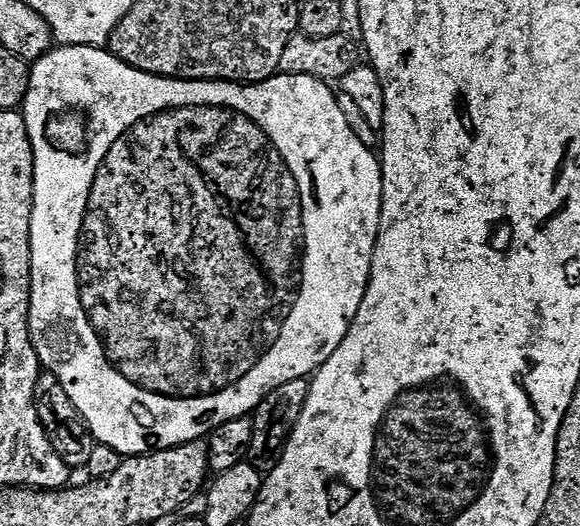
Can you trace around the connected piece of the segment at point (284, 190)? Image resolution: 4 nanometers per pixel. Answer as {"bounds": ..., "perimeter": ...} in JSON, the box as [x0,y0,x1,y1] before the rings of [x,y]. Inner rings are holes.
{"bounds":[23,45,383,457],"perimeter":[[[61,45],[61,46],[58,46],[58,47],[57,47],[57,48],[56,48],[56,49],[54,49],[54,50],[51,50],[51,51],[48,51],[48,53],[46,53],[46,55],[44,55],[44,56],[43,56],[43,58],[41,58],[41,59],[39,59],[39,60],[36,60],[36,62],[34,62],[34,63],[33,63],[33,64],[32,64],[32,67],[31,67],[31,70],[30,70],[30,72],[29,72],[29,92],[28,92],[28,93],[27,93],[27,97],[26,97],[26,98],[25,98],[25,101],[24,101],[24,104],[23,104],[23,114],[24,114],[24,116],[25,116],[25,124],[26,124],[26,125],[27,125],[27,129],[28,129],[28,130],[29,130],[29,140],[30,140],[30,141],[31,141],[31,145],[32,145],[32,146],[33,146],[33,212],[32,212],[32,213],[31,213],[31,241],[30,241],[30,242],[29,242],[29,244],[30,244],[30,245],[31,245],[31,261],[30,261],[30,262],[29,262],[29,336],[30,336],[30,337],[31,337],[31,341],[32,341],[32,342],[33,342],[33,348],[34,348],[34,349],[35,349],[35,353],[36,353],[36,354],[37,354],[37,356],[38,356],[38,357],[39,357],[39,361],[40,361],[40,362],[41,362],[41,366],[42,366],[42,368],[45,368],[45,369],[47,369],[47,371],[48,371],[48,374],[50,374],[50,375],[54,375],[54,376],[55,376],[55,377],[59,377],[59,385],[63,385],[63,389],[67,389],[67,397],[71,397],[71,401],[72,401],[72,402],[73,402],[73,404],[74,404],[74,405],[75,405],[75,409],[79,409],[79,413],[80,413],[80,414],[81,414],[81,417],[82,417],[82,419],[84,419],[84,421],[85,421],[85,424],[87,424],[87,426],[89,426],[89,432],[90,432],[90,434],[91,434],[91,435],[92,435],[92,436],[93,436],[93,438],[94,438],[94,440],[96,440],[96,442],[97,442],[97,443],[98,443],[98,444],[100,444],[100,446],[101,446],[101,443],[102,443],[102,445],[103,445],[103,446],[105,446],[105,447],[110,447],[110,449],[111,449],[111,450],[113,450],[113,451],[118,451],[118,453],[119,453],[119,454],[118,454],[118,456],[121,456],[121,457],[128,457],[128,456],[130,456],[130,455],[148,455],[148,454],[149,454],[149,452],[151,452],[151,451],[166,451],[166,450],[167,450],[167,449],[171,449],[171,448],[172,448],[172,447],[182,447],[182,446],[183,446],[183,444],[185,444],[185,443],[194,443],[194,441],[196,441],[196,440],[197,440],[197,439],[205,439],[205,438],[206,438],[206,437],[208,437],[208,436],[210,436],[210,435],[212,435],[212,434],[213,434],[213,431],[214,431],[214,430],[215,430],[215,429],[219,429],[219,425],[223,425],[223,424],[224,424],[224,423],[226,423],[226,422],[227,422],[227,421],[235,421],[235,420],[236,420],[236,419],[244,419],[244,418],[246,418],[246,417],[249,417],[249,416],[252,416],[252,414],[253,414],[253,412],[254,412],[254,411],[256,411],[256,410],[257,410],[257,406],[259,406],[259,405],[260,405],[260,403],[261,403],[261,402],[262,402],[262,401],[263,401],[263,400],[265,400],[265,399],[266,399],[266,397],[268,397],[268,395],[270,395],[270,394],[271,394],[271,392],[272,392],[272,391],[274,391],[274,390],[275,390],[275,389],[279,389],[279,385],[287,385],[287,384],[288,384],[288,383],[290,383],[290,382],[291,382],[291,381],[295,381],[295,380],[296,380],[296,379],[309,379],[309,378],[310,378],[310,376],[312,376],[312,375],[313,375],[313,374],[314,374],[314,372],[316,372],[316,370],[317,370],[317,368],[318,368],[318,367],[321,367],[321,366],[322,366],[322,365],[324,365],[324,364],[325,364],[325,362],[326,362],[326,361],[328,361],[328,360],[329,360],[329,358],[330,358],[330,357],[331,357],[331,353],[335,353],[335,349],[339,349],[339,345],[343,345],[343,337],[347,337],[347,329],[351,329],[351,325],[352,325],[352,324],[353,324],[353,322],[354,322],[354,321],[355,321],[355,313],[359,313],[359,305],[363,305],[363,297],[364,297],[364,296],[365,296],[365,294],[366,294],[366,293],[367,293],[367,285],[368,285],[368,284],[369,284],[369,278],[370,278],[370,277],[371,277],[371,261],[372,261],[372,260],[373,260],[373,254],[374,254],[374,253],[375,253],[375,241],[376,241],[376,240],[377,240],[377,234],[378,234],[378,233],[379,233],[379,221],[380,221],[380,220],[381,220],[381,210],[382,210],[382,209],[383,209],[383,177],[382,177],[382,176],[381,176],[381,160],[380,160],[380,158],[378,158],[378,156],[377,156],[377,155],[376,155],[376,154],[375,154],[375,151],[374,151],[374,148],[373,148],[373,147],[372,147],[372,146],[370,146],[370,144],[367,144],[367,143],[364,143],[364,142],[363,142],[363,141],[359,141],[359,137],[355,137],[355,129],[351,129],[351,125],[347,125],[347,117],[343,117],[343,109],[339,109],[339,101],[338,101],[338,100],[337,100],[337,97],[331,97],[331,93],[332,93],[332,91],[333,91],[333,90],[334,90],[334,88],[333,88],[333,87],[332,87],[332,86],[330,86],[330,84],[329,84],[329,83],[328,83],[328,82],[326,82],[326,83],[325,83],[325,84],[324,84],[324,85],[322,85],[322,87],[317,87],[317,89],[315,89],[315,80],[316,80],[316,78],[315,78],[315,77],[313,77],[313,76],[311,76],[311,75],[282,75],[282,74],[280,74],[280,73],[278,73],[278,74],[276,74],[276,75],[274,75],[274,76],[273,76],[273,78],[272,78],[272,79],[268,79],[268,80],[267,80],[267,81],[263,81],[263,82],[262,82],[262,83],[251,83],[251,84],[248,84],[248,85],[242,85],[242,84],[239,84],[239,83],[223,83],[223,82],[220,82],[220,81],[194,81],[194,80],[191,80],[191,79],[165,79],[165,78],[164,78],[164,77],[162,77],[162,76],[161,76],[161,75],[149,75],[149,74],[147,74],[147,72],[145,72],[145,71],[140,71],[140,70],[139,70],[139,69],[135,69],[135,68],[134,68],[134,67],[129,67],[129,66],[128,66],[128,65],[126,65],[126,64],[125,64],[125,62],[123,62],[123,60],[121,60],[121,59],[119,59],[119,58],[117,58],[117,56],[116,56],[116,55],[114,55],[114,54],[113,54],[113,52],[112,52],[112,51],[110,51],[110,50],[108,50],[108,49],[102,49],[102,48],[100,48],[100,47],[66,47],[66,46],[64,46],[64,45]],[[317,91],[325,91],[325,97],[311,97],[311,95],[315,95],[315,93],[317,93]]]}

